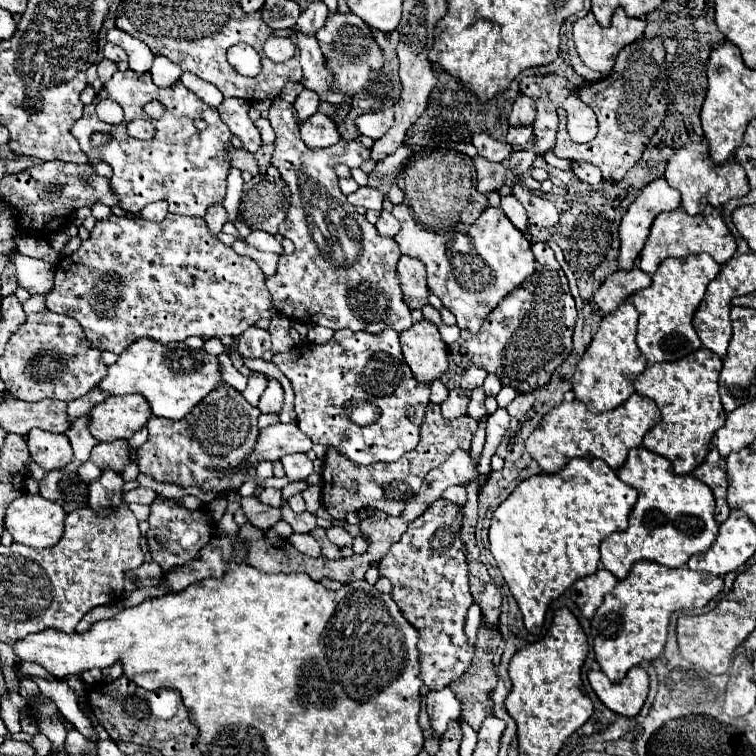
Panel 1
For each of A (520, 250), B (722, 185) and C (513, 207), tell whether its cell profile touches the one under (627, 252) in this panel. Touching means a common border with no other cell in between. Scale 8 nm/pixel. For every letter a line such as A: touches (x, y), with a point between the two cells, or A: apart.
A: apart
B: touches (674, 189)
C: apart

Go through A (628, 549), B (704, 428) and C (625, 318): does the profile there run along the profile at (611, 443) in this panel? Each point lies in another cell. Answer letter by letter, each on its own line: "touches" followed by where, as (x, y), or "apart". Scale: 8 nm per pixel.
A: touches (627, 455)
B: touches (658, 409)
C: touches (602, 411)

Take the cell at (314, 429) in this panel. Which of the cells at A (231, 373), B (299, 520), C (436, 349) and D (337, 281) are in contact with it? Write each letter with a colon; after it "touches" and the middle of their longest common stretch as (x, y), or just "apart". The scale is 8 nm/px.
A: apart
B: apart
C: touches (408, 363)
D: touches (367, 331)

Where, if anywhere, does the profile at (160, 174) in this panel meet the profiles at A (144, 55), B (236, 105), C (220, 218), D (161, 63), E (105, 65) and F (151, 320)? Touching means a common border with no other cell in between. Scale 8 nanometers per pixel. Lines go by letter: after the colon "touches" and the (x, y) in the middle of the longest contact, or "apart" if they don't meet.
A: touches (137, 71)
B: touches (224, 122)
C: touches (211, 205)
D: touches (161, 85)
E: touches (111, 77)
F: touches (185, 215)

